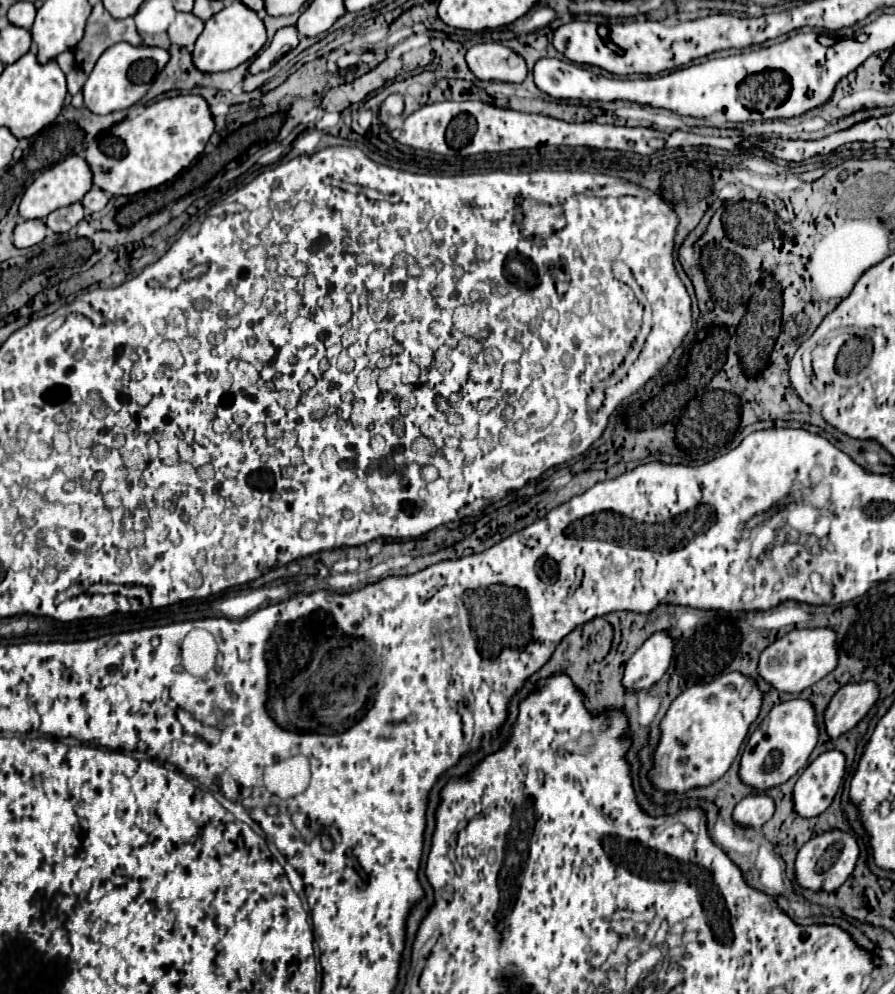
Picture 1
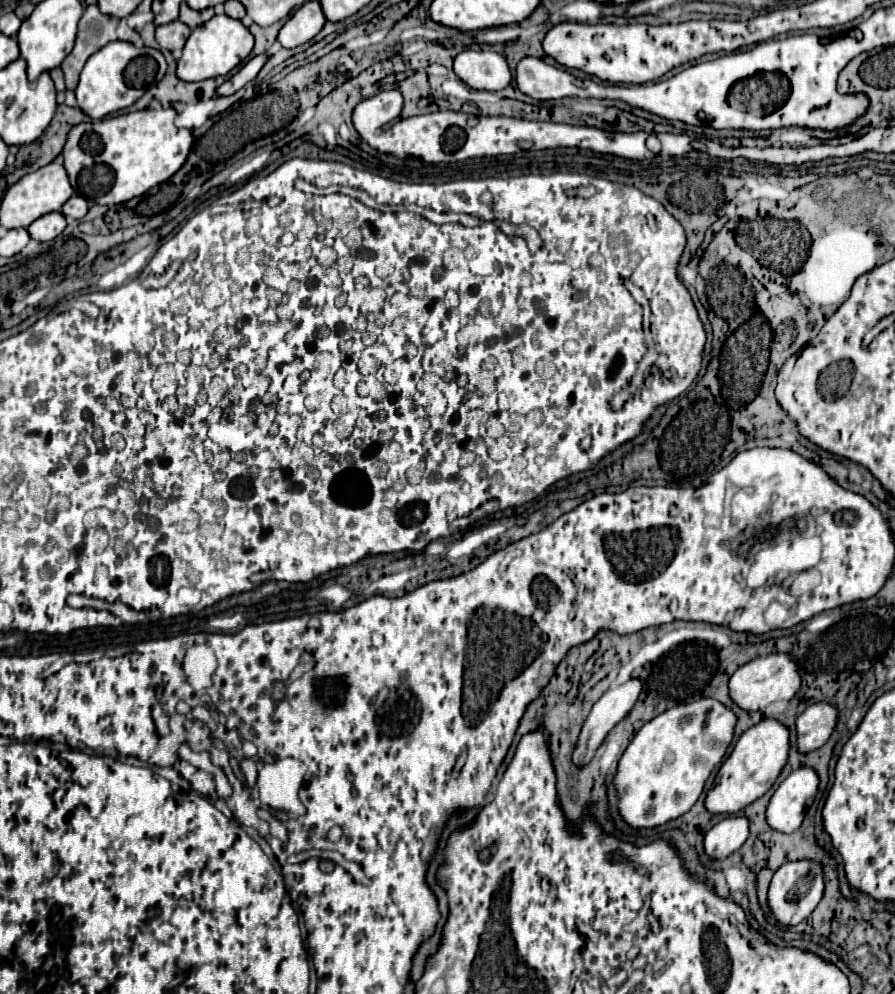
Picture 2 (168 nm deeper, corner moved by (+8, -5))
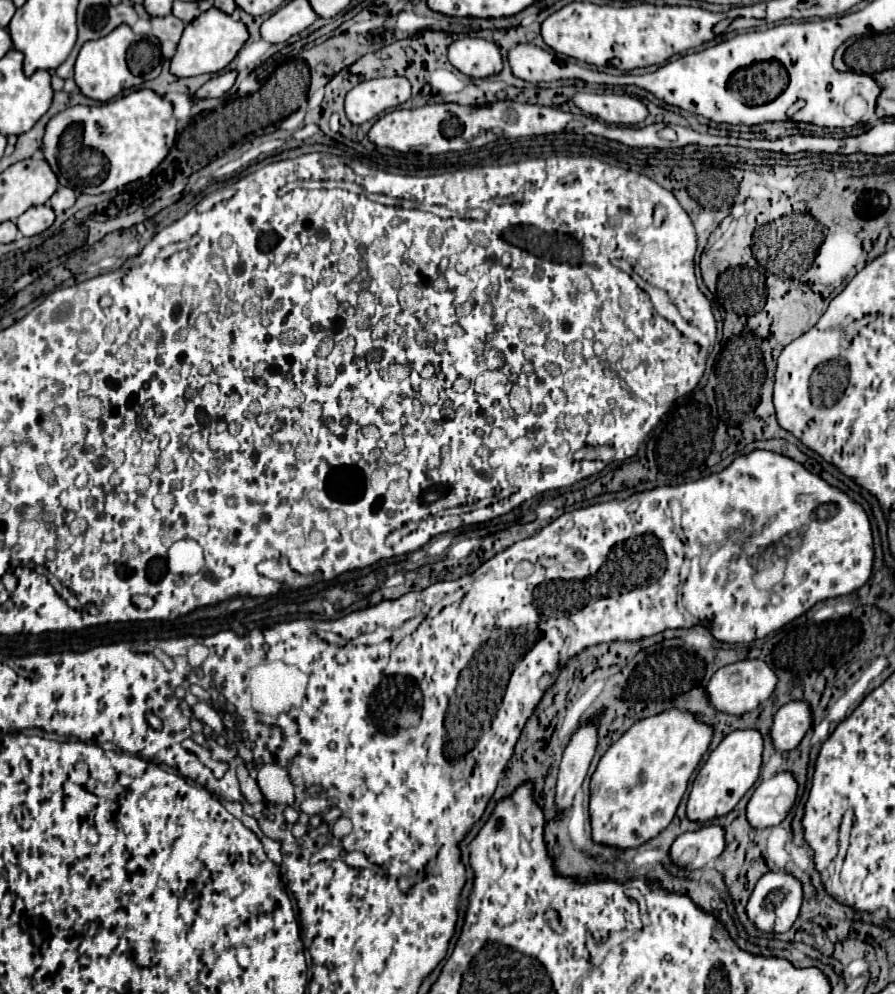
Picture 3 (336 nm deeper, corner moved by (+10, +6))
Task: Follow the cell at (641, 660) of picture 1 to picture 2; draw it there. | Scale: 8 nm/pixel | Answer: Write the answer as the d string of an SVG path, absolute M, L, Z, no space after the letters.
M632 677L612 689L608 689L592 707L588 719L584 721L580 739L578 739L578 747L572 755L572 761L576 765L584 765L592 759L594 751L598 749L598 745L604 741L604 737L608 735L608 731L620 721L624 719L630 709L634 707L634 703L638 701L642 691L642 683L638 677Z

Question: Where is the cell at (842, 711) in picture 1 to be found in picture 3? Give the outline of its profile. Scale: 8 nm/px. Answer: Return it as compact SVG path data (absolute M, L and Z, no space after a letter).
M794 700L794 702L788 702L786 706L782 706L774 714L772 728L770 728L770 740L772 740L774 748L780 752L794 750L800 744L800 740L804 738L804 734L808 732L810 724L812 724L810 706L806 702Z

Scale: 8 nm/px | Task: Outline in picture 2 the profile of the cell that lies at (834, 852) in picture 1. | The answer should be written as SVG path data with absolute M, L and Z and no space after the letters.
M798 859L784 863L772 877L770 891L768 891L768 905L772 915L782 925L796 925L806 919L824 895L824 865L814 859Z

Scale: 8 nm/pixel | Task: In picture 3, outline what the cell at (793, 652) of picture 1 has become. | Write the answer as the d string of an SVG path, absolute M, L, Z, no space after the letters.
M742 660L714 672L710 682L706 684L706 698L710 700L710 706L714 710L740 716L744 712L754 710L760 702L768 700L768 696L774 692L776 682L776 674L762 660Z

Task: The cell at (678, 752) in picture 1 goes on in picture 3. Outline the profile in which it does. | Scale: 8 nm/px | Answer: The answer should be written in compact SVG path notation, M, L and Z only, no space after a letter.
M676 708L638 720L608 748L590 778L592 840L628 850L642 846L666 830L710 740L710 726L702 724L694 714Z

